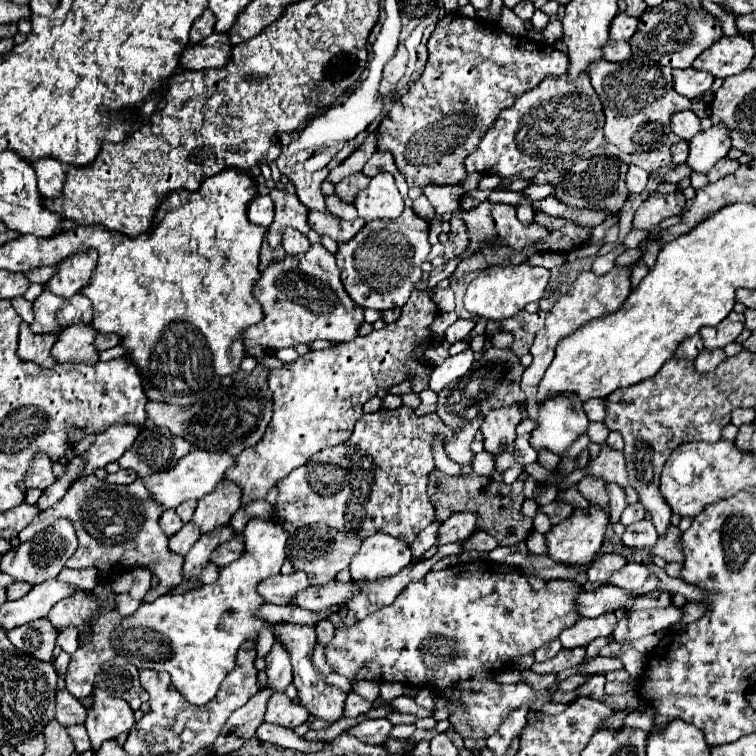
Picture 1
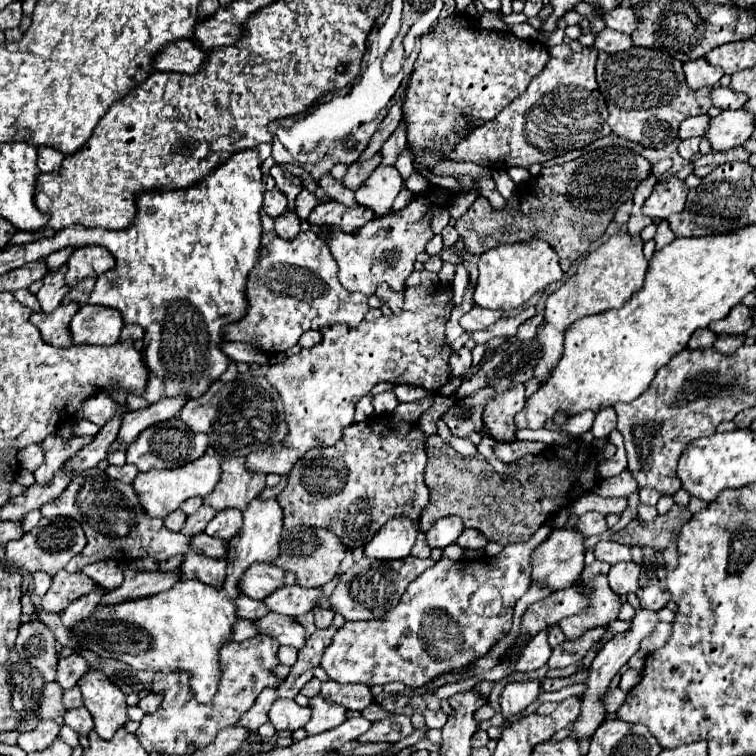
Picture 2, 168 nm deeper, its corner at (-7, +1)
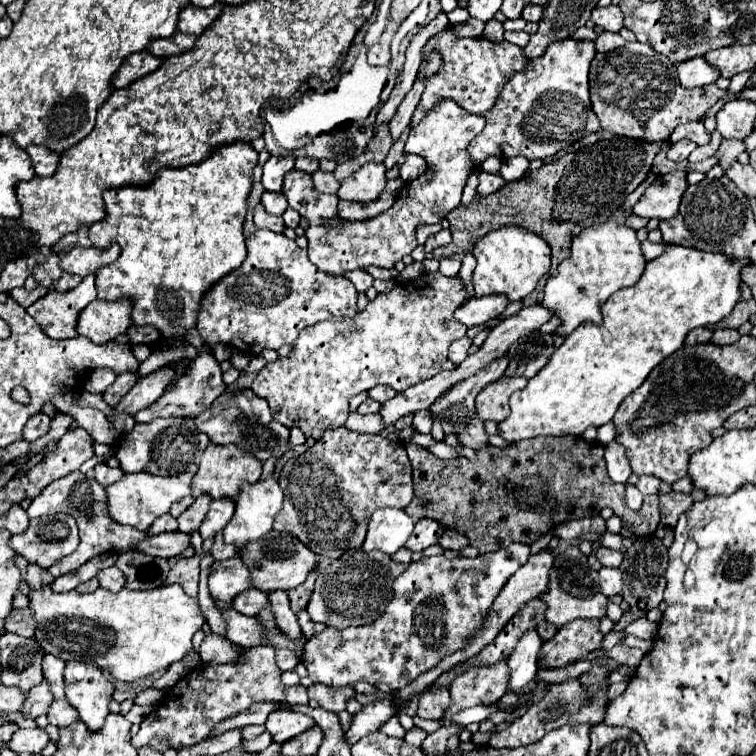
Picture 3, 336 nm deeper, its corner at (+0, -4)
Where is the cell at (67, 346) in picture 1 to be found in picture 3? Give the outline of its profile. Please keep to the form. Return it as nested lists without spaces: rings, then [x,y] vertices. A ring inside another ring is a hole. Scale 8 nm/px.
[[[93,300],[89,306],[83,308],[77,332],[79,336],[89,338],[93,344],[105,344],[111,342],[115,336],[125,334],[131,326],[131,302],[129,300],[117,300],[117,302],[101,302]]]

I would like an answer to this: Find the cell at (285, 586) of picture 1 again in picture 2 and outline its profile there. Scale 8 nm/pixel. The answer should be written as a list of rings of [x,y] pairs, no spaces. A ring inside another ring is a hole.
[[[252,563],[248,571],[238,581],[238,589],[250,597],[262,601],[264,595],[276,591],[276,587],[284,585],[284,571],[274,567],[272,563]]]

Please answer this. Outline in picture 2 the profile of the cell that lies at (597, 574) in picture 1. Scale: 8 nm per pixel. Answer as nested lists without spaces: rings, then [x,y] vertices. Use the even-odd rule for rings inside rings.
[[[600,541],[600,543],[594,547],[594,555],[596,555],[596,559],[606,561],[606,563],[610,563],[610,565],[620,563],[620,561],[632,561],[630,549],[628,549],[626,545],[616,543],[616,541]]]

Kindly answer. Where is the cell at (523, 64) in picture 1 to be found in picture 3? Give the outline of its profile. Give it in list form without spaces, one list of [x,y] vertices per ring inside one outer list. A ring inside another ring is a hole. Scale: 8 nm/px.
[[[447,28],[439,36],[429,38],[429,44],[425,44],[425,60],[421,66],[427,64],[427,58],[431,52],[439,52],[443,58],[441,72],[425,78],[425,90],[421,96],[421,102],[411,118],[411,128],[415,128],[441,100],[453,100],[461,108],[467,108],[471,114],[485,114],[493,104],[497,102],[497,96],[501,94],[501,88],[505,86],[505,80],[513,76],[513,72],[523,72],[525,64],[525,52],[523,48],[509,44],[509,42],[491,42],[487,38],[459,38],[453,28]]]

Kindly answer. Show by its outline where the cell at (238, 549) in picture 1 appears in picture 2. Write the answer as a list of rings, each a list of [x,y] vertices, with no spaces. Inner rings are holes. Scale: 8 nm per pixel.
[[[206,533],[190,537],[188,545],[190,545],[194,551],[198,551],[198,553],[202,553],[202,555],[208,555],[208,557],[212,557],[212,559],[222,559],[222,557],[226,555],[226,543],[224,543],[222,539],[210,537],[210,535],[206,535]]]

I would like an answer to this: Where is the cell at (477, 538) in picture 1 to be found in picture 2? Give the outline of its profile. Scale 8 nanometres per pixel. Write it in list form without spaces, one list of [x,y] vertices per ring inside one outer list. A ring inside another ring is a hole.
[[[464,529],[462,535],[456,539],[456,545],[460,545],[462,549],[484,549],[486,547],[486,539],[484,535],[480,535],[480,531],[476,529]]]

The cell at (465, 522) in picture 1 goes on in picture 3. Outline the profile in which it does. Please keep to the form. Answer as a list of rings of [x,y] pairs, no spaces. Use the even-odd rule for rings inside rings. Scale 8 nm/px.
[[[421,520],[415,524],[413,536],[409,538],[409,542],[405,546],[411,552],[423,552],[425,548],[437,544],[443,530],[445,528],[441,528],[441,524],[437,524],[437,520]]]

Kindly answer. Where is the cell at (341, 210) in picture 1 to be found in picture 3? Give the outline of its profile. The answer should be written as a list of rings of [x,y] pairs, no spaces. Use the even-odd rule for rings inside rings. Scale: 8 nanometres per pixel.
[[[317,170],[311,174],[313,176],[313,186],[323,192],[323,194],[337,194],[337,188],[339,188],[339,182],[335,180],[335,176],[331,172],[323,172],[323,170]]]

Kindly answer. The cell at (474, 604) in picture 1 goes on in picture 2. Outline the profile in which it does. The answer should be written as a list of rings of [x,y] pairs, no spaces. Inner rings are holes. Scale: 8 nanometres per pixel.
[[[544,523],[532,539],[524,543],[506,545],[496,557],[480,557],[480,559],[438,559],[432,567],[428,567],[416,581],[412,581],[402,595],[400,603],[382,615],[380,619],[370,621],[354,621],[344,623],[326,647],[320,667],[326,675],[336,683],[364,683],[364,685],[384,685],[392,681],[402,681],[406,687],[422,687],[428,679],[442,675],[444,671],[460,669],[480,657],[484,657],[512,627],[512,613],[516,601],[530,587],[530,555],[532,551],[548,539],[552,527]]]

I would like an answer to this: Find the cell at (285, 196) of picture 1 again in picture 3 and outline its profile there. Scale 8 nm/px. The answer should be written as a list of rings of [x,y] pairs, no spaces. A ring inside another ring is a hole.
[[[271,156],[263,166],[263,188],[269,192],[281,192],[283,178],[287,172],[293,170],[293,164],[295,164],[293,156],[285,156],[285,158]]]

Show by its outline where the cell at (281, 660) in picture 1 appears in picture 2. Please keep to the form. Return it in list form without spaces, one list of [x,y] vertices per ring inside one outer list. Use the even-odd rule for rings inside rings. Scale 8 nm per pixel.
[[[268,689],[268,691],[262,691],[256,699],[256,703],[252,705],[252,709],[248,709],[240,719],[238,719],[238,727],[246,729],[248,733],[254,733],[260,725],[264,725],[268,721],[268,711],[270,711],[270,705],[274,703],[276,699],[276,689]]]

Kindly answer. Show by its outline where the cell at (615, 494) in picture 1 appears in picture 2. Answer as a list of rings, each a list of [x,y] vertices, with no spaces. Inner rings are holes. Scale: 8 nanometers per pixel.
[[[624,469],[620,475],[604,479],[598,485],[596,495],[602,495],[602,497],[628,497],[636,489],[638,489],[638,483],[634,481],[632,473],[628,469]]]

